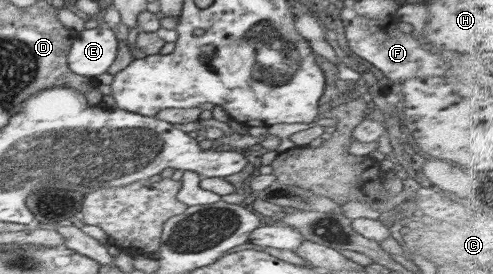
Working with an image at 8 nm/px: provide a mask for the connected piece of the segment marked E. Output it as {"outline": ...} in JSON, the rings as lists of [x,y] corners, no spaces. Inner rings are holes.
{"outline":[[[99,26],[75,34],[67,63],[69,69],[83,77],[97,78],[107,73],[119,49],[119,39],[112,28]]]}

